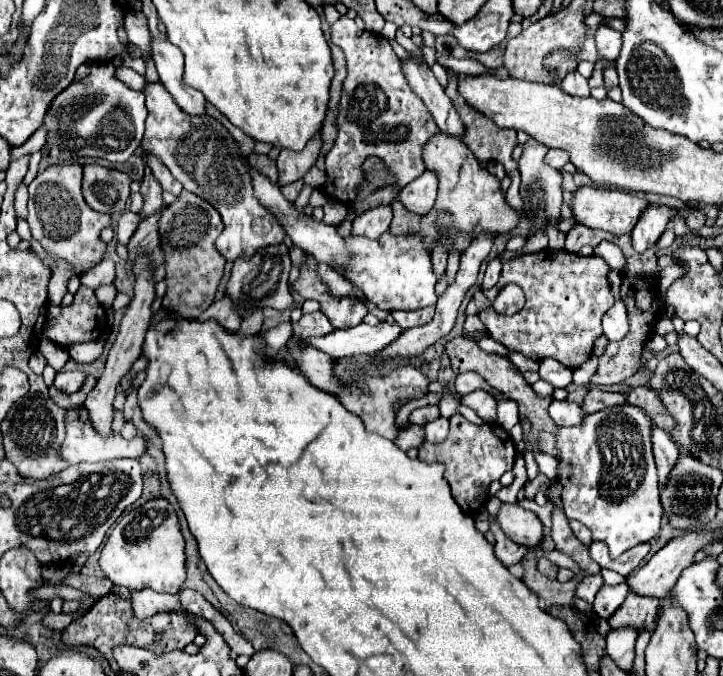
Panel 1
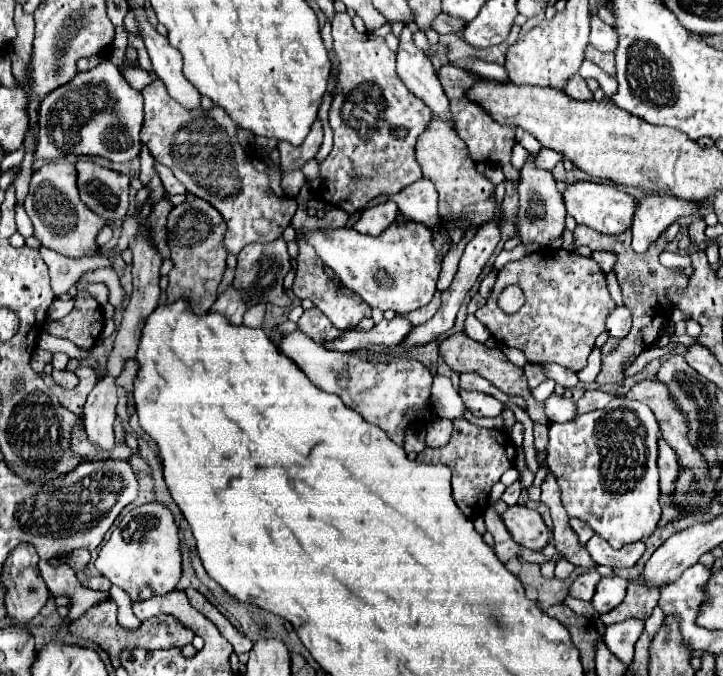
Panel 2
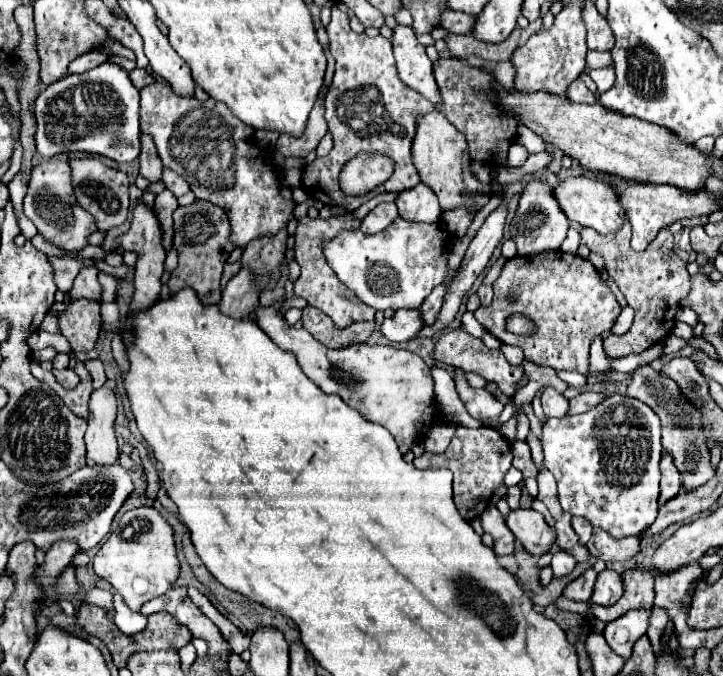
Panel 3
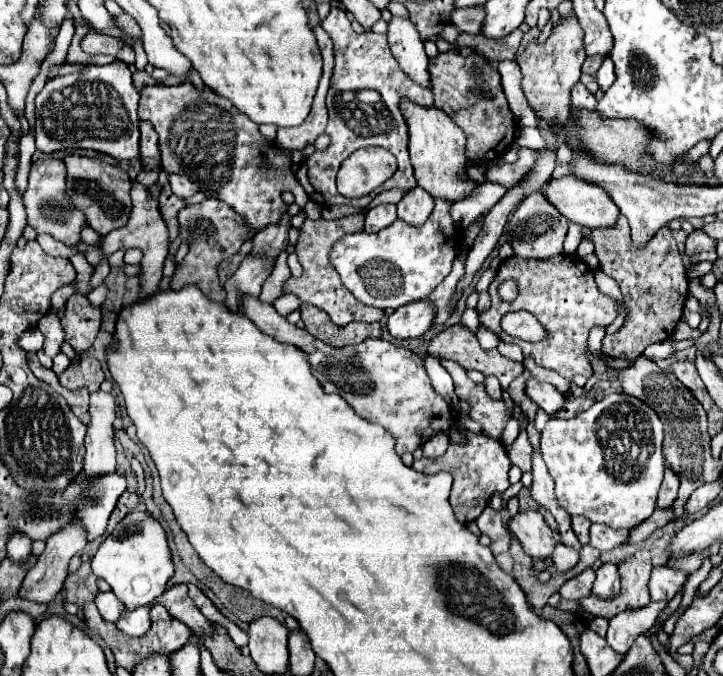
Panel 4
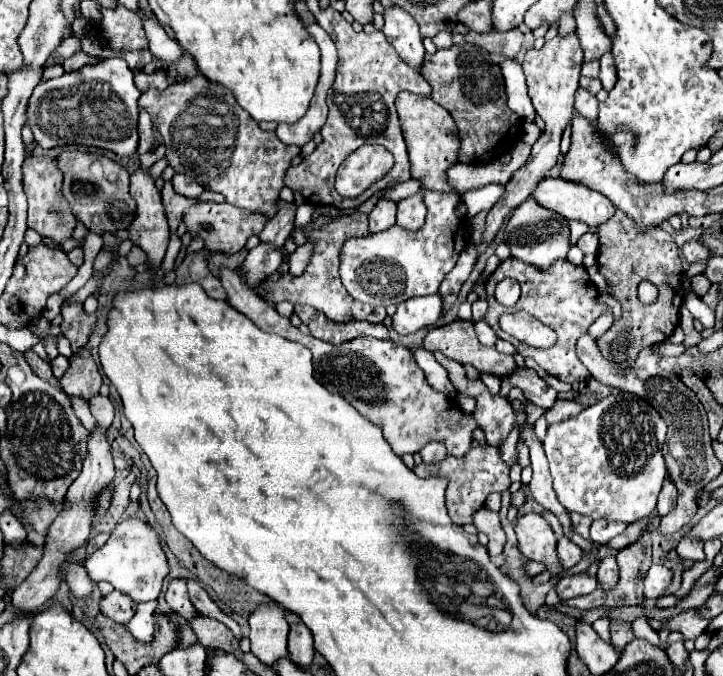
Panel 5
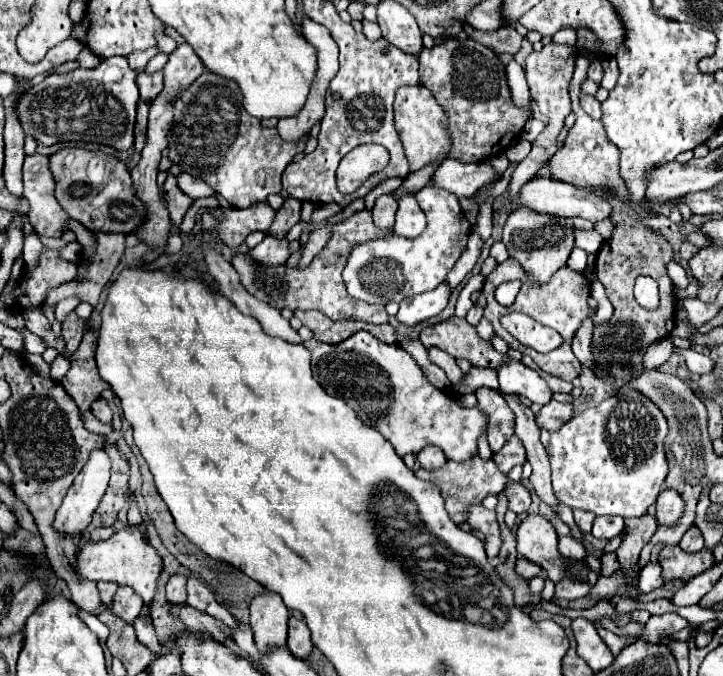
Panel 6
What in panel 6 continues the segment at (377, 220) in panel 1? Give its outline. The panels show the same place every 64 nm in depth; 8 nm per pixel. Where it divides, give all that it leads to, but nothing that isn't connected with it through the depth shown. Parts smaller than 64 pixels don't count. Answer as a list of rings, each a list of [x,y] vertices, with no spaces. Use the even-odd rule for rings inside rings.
[[[380,196],[376,200],[376,206],[372,208],[372,218],[374,218],[376,228],[392,230],[396,208],[398,208],[398,202],[394,200],[394,196]]]

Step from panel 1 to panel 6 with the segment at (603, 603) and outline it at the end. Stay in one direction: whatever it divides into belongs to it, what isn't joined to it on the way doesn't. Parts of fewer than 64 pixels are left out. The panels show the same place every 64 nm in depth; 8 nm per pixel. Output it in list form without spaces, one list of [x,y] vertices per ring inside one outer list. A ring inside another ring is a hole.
[[[606,552],[602,556],[602,570],[600,570],[600,576],[614,576],[614,572],[618,570],[618,560],[616,560],[616,554],[614,552]]]

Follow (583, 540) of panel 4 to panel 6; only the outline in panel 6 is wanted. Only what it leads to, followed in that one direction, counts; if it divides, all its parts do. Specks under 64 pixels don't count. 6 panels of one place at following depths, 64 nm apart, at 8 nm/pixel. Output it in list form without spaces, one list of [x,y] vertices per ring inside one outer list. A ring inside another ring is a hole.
[[[574,510],[574,520],[576,520],[578,528],[582,530],[582,534],[590,534],[590,528],[592,528],[594,518],[596,518],[596,516],[592,516],[590,512],[580,512],[580,510]]]

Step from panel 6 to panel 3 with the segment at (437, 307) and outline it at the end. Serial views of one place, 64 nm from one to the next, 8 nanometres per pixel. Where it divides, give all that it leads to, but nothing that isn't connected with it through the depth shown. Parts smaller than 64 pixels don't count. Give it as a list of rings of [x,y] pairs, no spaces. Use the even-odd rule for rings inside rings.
[[[396,312],[394,318],[386,318],[380,326],[380,332],[384,334],[384,338],[392,344],[400,344],[406,342],[410,338],[414,338],[418,334],[418,330],[424,326],[422,318],[418,316],[420,312]]]

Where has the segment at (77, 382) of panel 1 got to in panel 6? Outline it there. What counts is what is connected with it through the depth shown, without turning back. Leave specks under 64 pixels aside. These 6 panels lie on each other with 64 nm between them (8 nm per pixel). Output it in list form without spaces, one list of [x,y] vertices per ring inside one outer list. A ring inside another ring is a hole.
[[[90,326],[84,334],[80,348],[70,356],[70,364],[72,366],[66,372],[66,376],[60,380],[60,384],[74,398],[78,408],[86,412],[90,410],[90,404],[96,398],[100,398],[102,390],[108,388],[108,384],[104,384],[104,380],[100,378],[94,362],[94,334]]]

